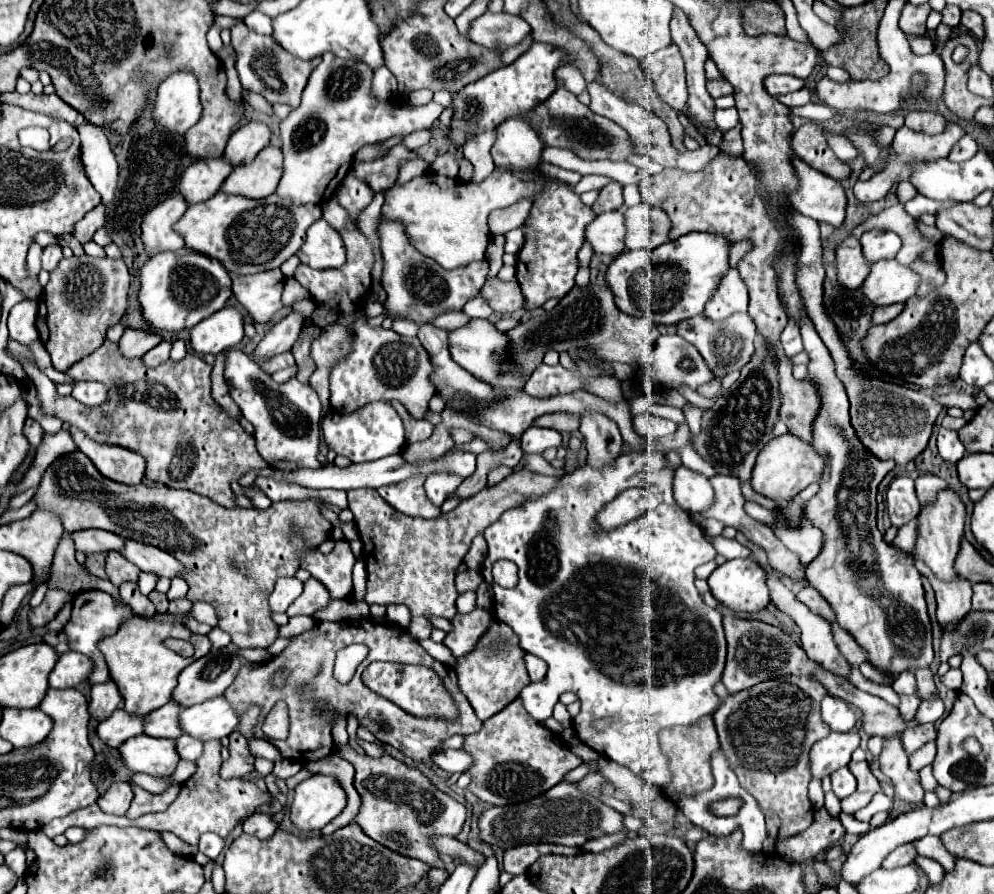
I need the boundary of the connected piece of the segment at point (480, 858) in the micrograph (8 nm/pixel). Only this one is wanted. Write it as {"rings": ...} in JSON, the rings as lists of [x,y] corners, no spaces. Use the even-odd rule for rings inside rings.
{"rings":[[[435,834],[435,836],[429,836],[429,844],[431,844],[431,848],[435,848],[439,854],[447,854],[447,856],[451,856],[451,858],[461,858],[461,862],[475,860],[479,866],[485,862],[485,856],[483,856],[483,854],[477,854],[473,848],[469,848],[467,844],[459,842],[459,840],[453,838],[453,836]]]}

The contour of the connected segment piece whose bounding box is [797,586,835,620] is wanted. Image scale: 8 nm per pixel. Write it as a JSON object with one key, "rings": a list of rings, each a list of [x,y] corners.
{"rings":[[[809,586],[809,588],[803,588],[803,590],[797,594],[797,598],[799,598],[811,612],[815,612],[815,614],[827,618],[827,620],[835,620],[833,608],[829,606],[829,602],[827,602],[815,588],[811,588],[811,586]]]}

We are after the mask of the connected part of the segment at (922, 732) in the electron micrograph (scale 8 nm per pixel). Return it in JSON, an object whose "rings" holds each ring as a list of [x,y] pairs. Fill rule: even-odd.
{"rings":[[[921,724],[919,728],[907,728],[899,738],[903,742],[903,748],[907,752],[907,756],[911,756],[915,750],[919,750],[923,744],[935,740],[937,732],[933,724]]]}

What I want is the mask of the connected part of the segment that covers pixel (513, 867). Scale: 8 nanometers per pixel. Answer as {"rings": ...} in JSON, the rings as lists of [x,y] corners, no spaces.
{"rings":[[[523,844],[505,850],[503,868],[509,874],[525,874],[527,868],[543,854],[561,854],[561,856],[579,856],[581,848],[569,848],[569,846],[557,846],[557,844]]]}

